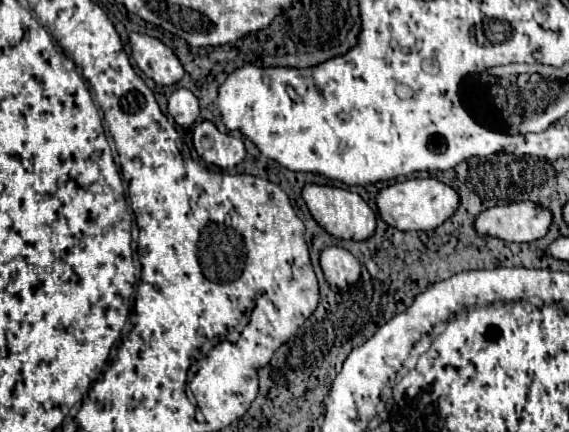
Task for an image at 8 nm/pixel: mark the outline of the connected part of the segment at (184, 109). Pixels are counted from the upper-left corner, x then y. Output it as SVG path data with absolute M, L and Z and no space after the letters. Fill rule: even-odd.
M177 88L171 98L169 98L169 106L167 112L173 116L173 120L179 126L191 126L197 116L199 116L199 102L195 98L193 92L189 92L187 88Z

